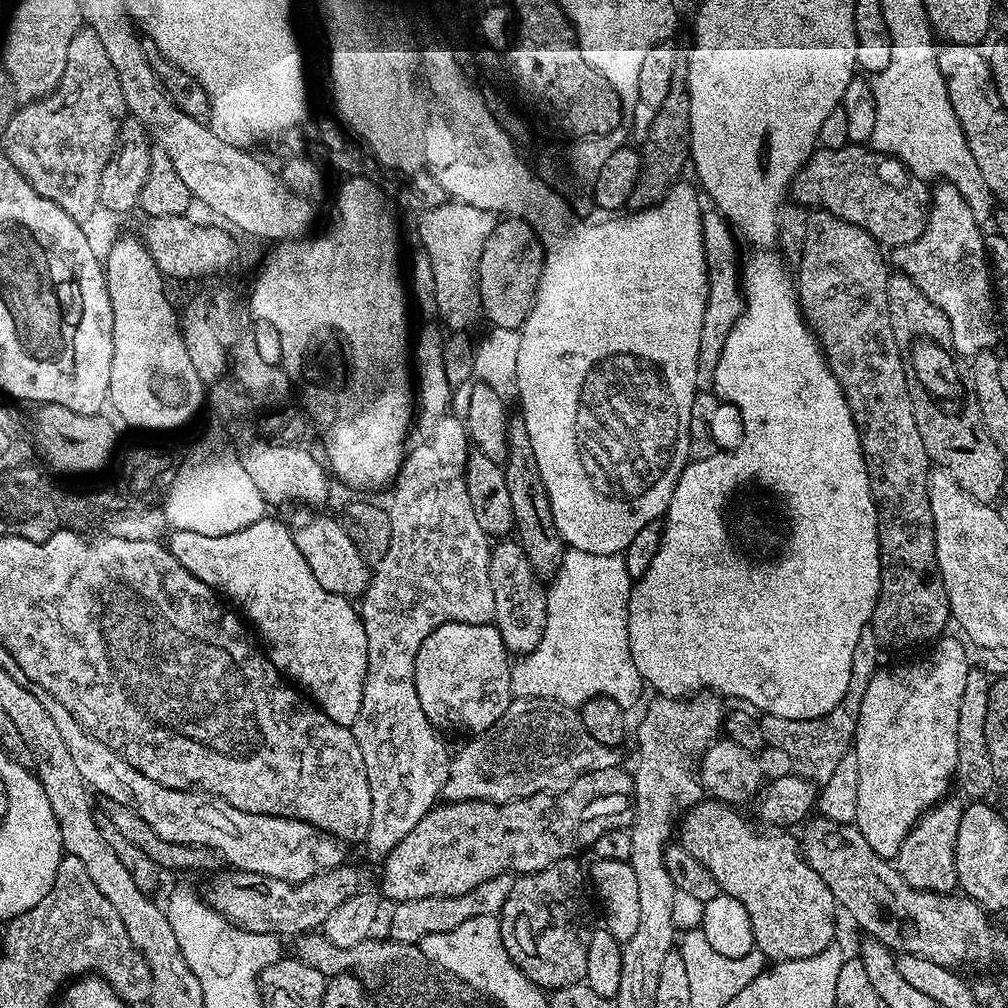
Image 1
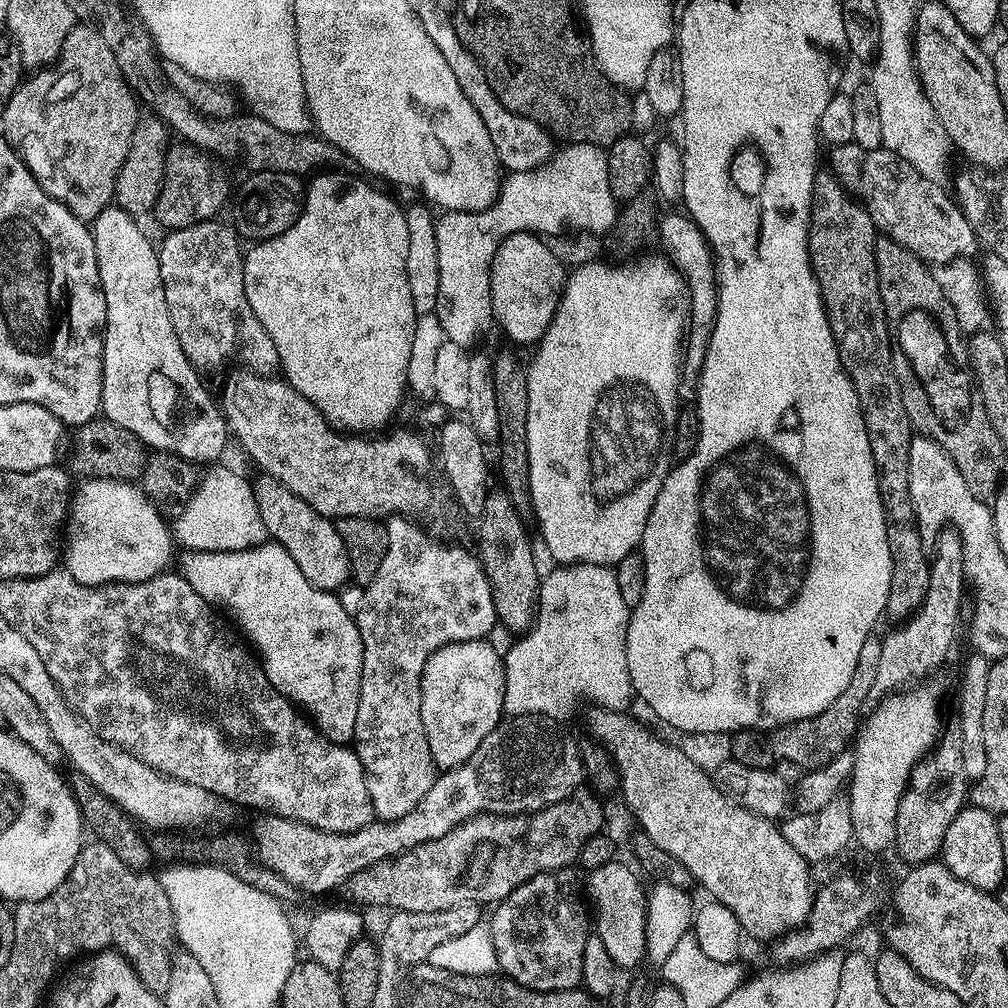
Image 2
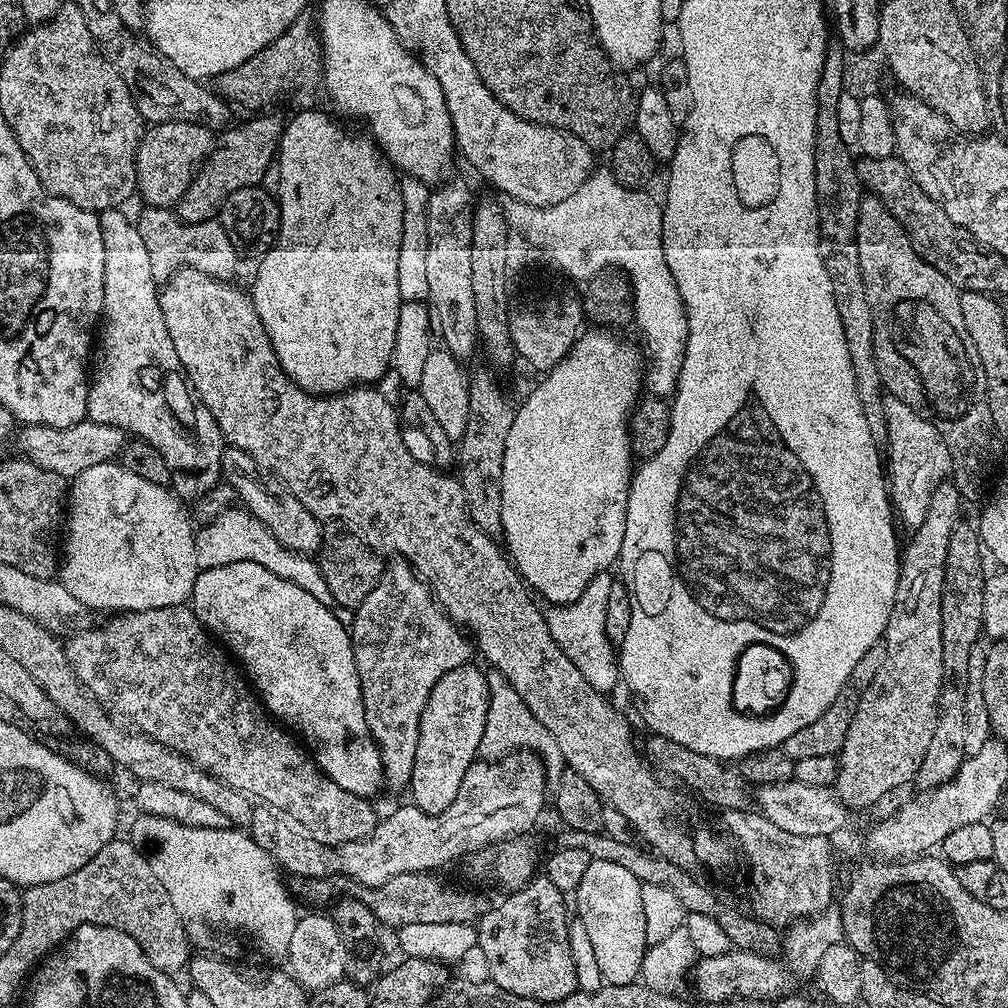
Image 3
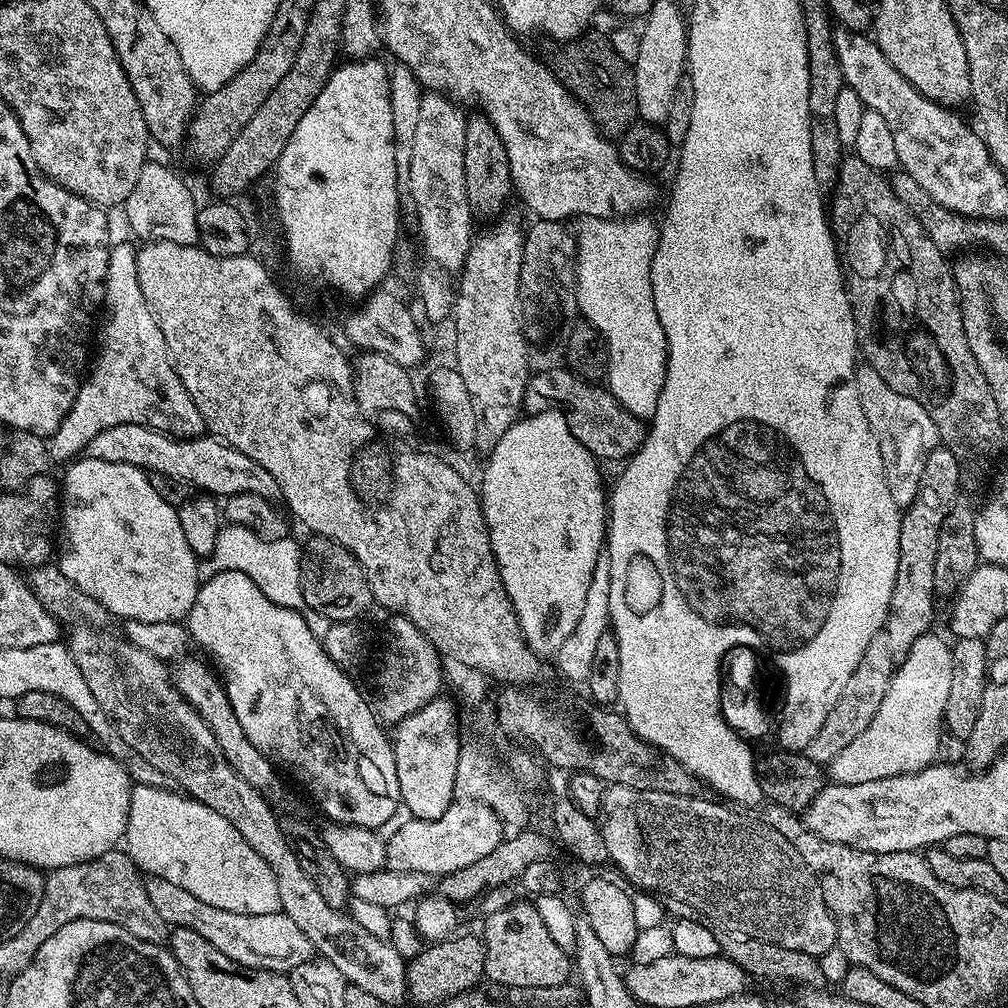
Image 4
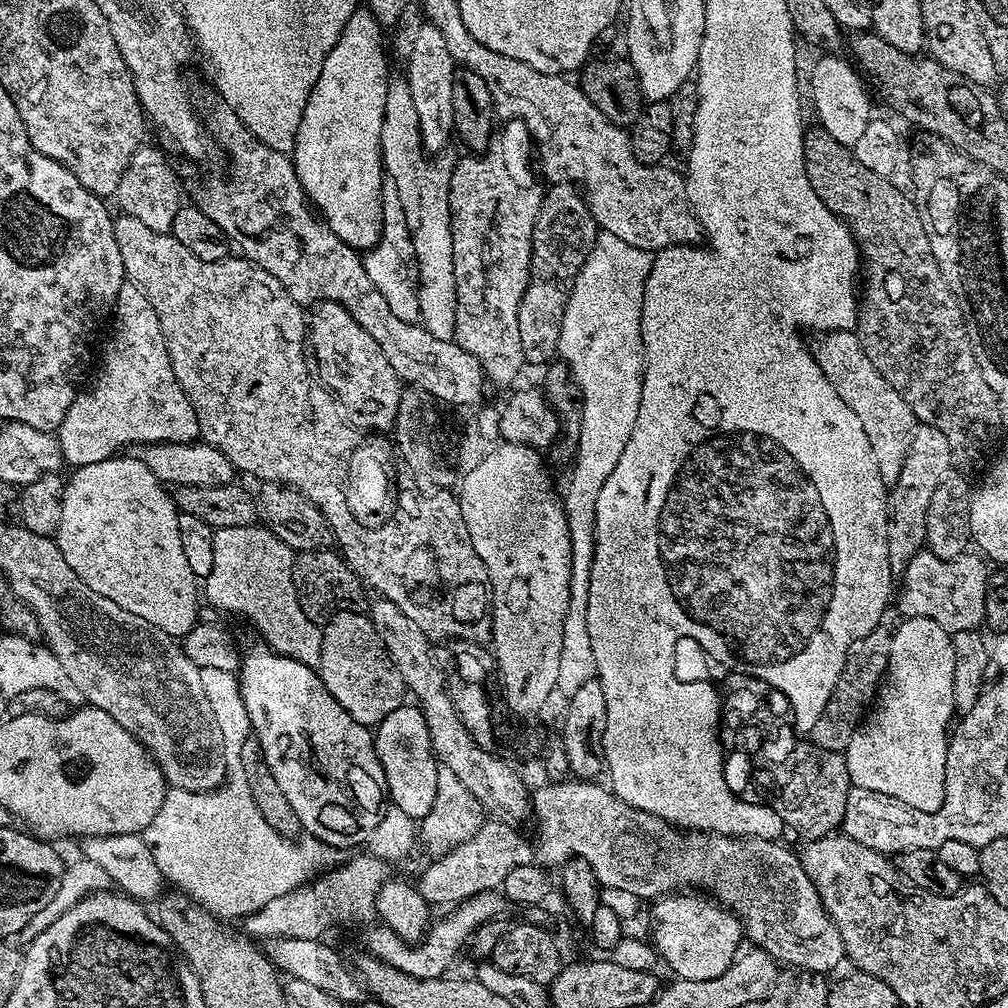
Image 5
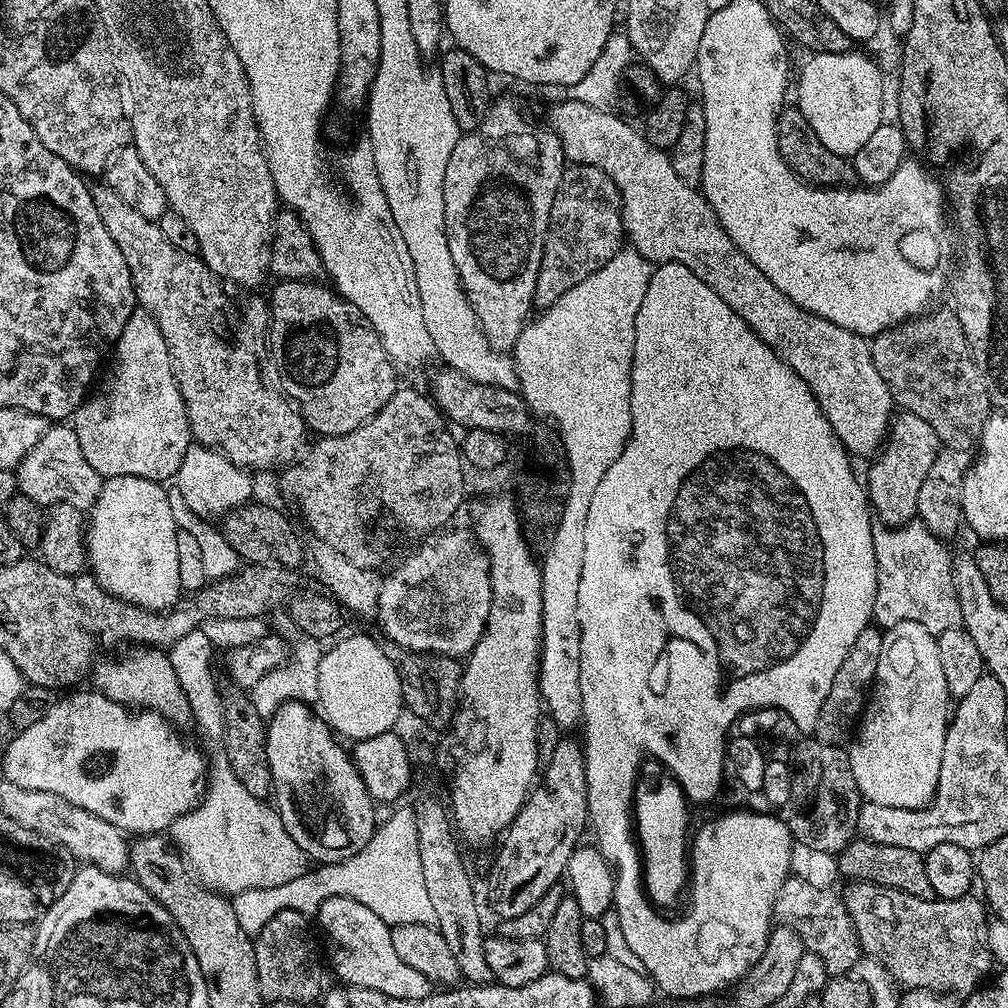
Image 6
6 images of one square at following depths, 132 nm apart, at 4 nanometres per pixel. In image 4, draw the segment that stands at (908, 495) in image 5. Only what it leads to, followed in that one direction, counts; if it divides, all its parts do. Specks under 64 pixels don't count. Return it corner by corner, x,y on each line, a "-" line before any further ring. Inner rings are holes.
937,446
922,466
922,478
918,482
918,494
910,506
903,509
898,534
898,574
894,578
894,590
890,594
890,606
886,631
890,642
897,649
907,650
919,636
929,635
932,624
932,596
936,592
934,566
938,554
940,527
961,495
958,458
950,450

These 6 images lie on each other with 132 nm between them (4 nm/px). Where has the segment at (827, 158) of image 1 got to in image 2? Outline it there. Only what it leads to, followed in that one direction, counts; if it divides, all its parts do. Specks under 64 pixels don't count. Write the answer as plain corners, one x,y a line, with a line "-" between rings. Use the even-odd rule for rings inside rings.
838,144
831,149
831,172
840,179
840,183
855,196
872,216
872,221
883,235
889,236
894,242
906,246
919,260
929,266
943,266
957,261
968,248
975,243
975,236
964,213
960,211
955,199
950,198
939,188
936,180
926,178
910,162
898,158
898,154
889,152
881,146
874,150
862,150
857,144

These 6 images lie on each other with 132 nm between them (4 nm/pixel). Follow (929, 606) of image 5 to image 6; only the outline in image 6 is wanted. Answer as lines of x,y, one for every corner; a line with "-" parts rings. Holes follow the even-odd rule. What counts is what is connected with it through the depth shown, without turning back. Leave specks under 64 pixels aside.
919,518
901,528
873,527
874,556
876,558
876,593
872,620
881,629
893,628
898,622
918,622
933,634
939,634
960,624
960,607
956,588
952,585
953,557
944,549
945,541
935,536

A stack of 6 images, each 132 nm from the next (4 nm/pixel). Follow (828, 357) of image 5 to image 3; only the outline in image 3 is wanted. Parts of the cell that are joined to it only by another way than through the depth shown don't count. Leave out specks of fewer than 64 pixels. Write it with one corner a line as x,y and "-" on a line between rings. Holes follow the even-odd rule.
885,395
884,417
886,418
886,434
888,435
886,441
886,447
888,447
888,452
886,448
886,480
890,485
890,501
899,523
901,525
904,523
905,529
911,530
922,526
922,522
930,510
930,498
934,494
934,490
939,484
943,484
949,479
954,468
952,455
942,438
942,434
938,434
936,427
926,418
922,418
922,414
918,414
918,410
906,406
906,402
902,402
896,396

